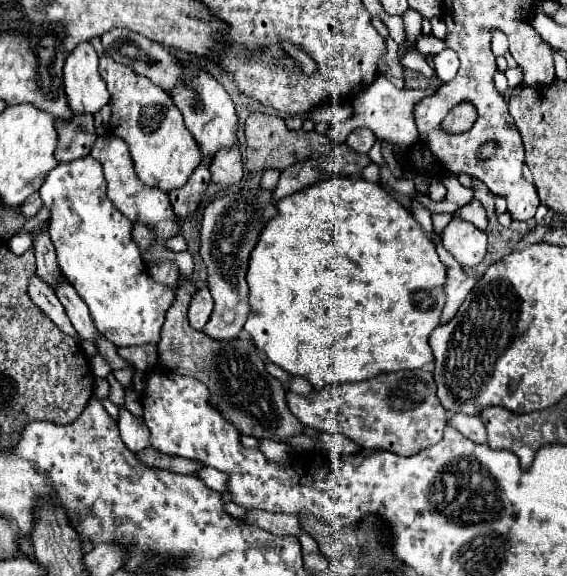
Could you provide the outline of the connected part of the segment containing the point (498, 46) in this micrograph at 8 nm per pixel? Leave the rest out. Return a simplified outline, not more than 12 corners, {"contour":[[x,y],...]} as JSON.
{"contour":[[494,30],[492,52],[504,56],[508,50],[508,38],[504,32]]}

